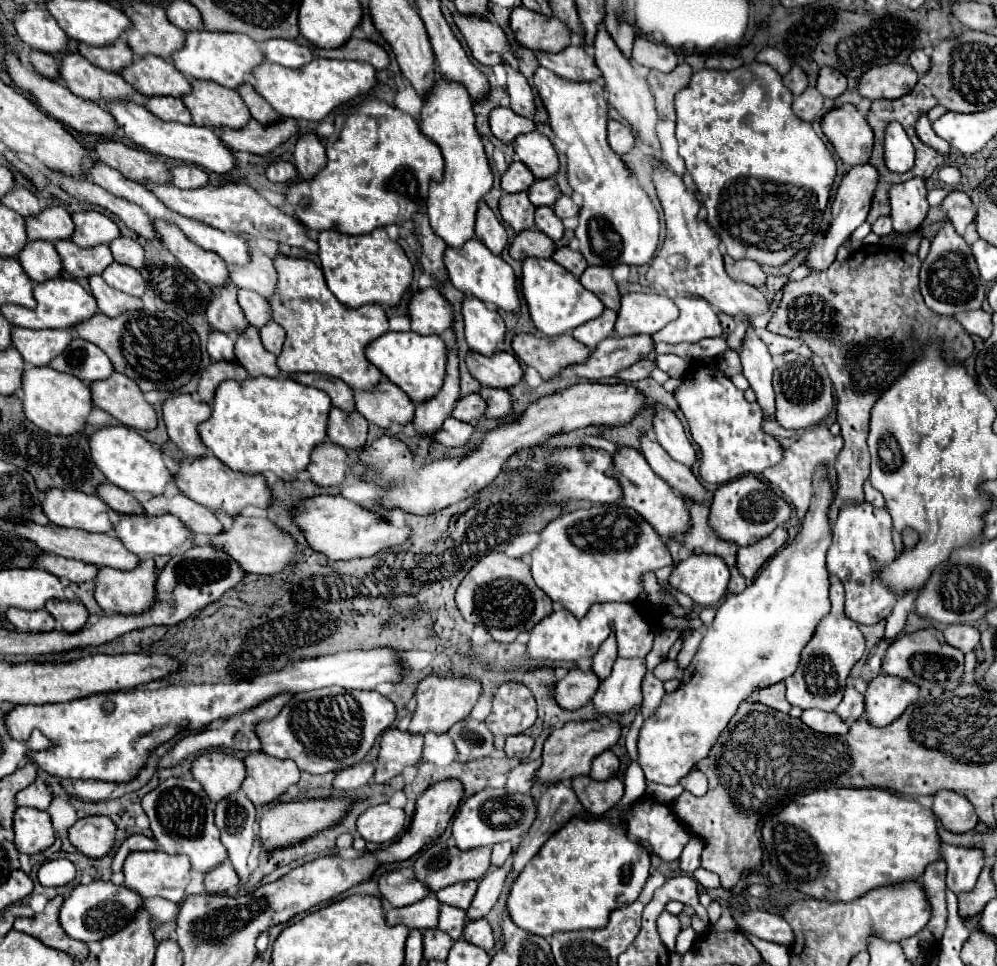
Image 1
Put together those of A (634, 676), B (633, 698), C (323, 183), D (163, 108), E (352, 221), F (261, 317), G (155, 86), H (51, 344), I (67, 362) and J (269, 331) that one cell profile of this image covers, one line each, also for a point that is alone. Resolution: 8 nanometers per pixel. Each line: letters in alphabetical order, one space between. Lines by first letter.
A B
C E
D
F
G
H
I
J

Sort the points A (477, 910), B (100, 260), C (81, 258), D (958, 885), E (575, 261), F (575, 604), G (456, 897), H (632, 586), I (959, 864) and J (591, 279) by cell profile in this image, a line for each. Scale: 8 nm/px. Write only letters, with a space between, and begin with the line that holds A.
A
B C
D I
E
F H
G
J

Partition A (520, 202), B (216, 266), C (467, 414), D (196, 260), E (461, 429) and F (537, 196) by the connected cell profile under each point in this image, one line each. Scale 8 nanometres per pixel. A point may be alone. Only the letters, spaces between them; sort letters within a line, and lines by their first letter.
A
B D
C
E
F

